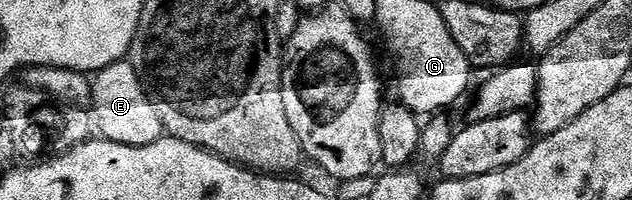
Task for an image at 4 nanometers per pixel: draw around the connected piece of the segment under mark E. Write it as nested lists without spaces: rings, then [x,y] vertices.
[[[131,60],[115,61],[110,67],[106,67],[95,74],[91,78],[91,82],[92,101],[90,109],[96,112],[96,123],[94,122],[94,125],[96,129],[97,127],[100,128],[101,133],[99,134],[105,140],[128,146],[149,146],[150,143],[158,142],[165,136],[164,121],[160,118],[159,111],[156,110],[157,102],[153,100],[144,82],[140,80]]]

